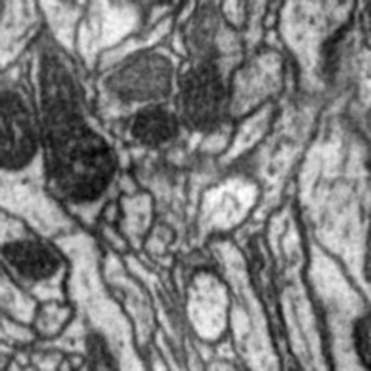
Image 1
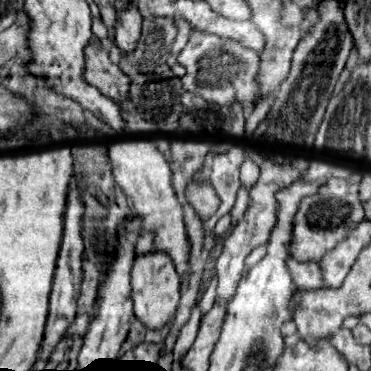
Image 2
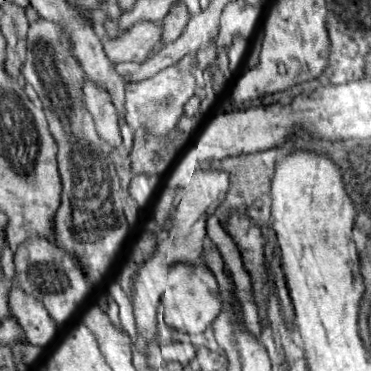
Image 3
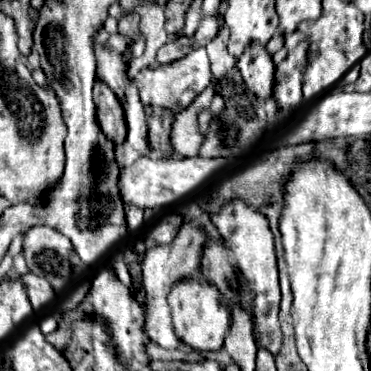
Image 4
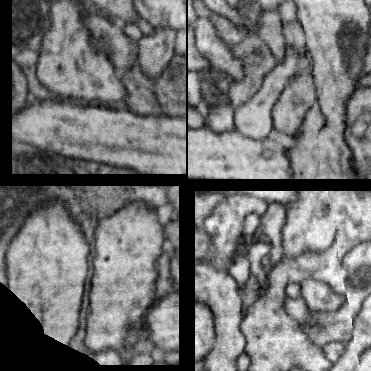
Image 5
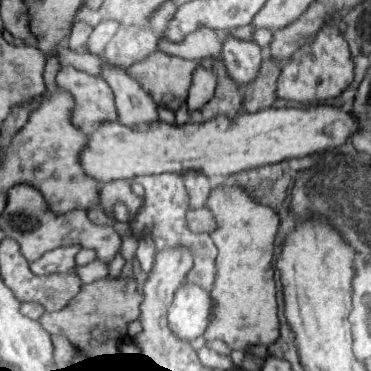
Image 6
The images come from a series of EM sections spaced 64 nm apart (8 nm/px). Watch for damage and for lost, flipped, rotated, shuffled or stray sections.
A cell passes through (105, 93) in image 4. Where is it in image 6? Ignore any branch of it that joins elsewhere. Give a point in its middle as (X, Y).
(94, 98)

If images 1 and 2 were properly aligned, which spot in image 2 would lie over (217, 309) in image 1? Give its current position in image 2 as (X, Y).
(145, 286)

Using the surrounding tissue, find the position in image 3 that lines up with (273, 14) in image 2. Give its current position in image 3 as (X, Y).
(107, 55)

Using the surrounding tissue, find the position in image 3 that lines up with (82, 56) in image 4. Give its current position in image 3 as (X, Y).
(72, 66)

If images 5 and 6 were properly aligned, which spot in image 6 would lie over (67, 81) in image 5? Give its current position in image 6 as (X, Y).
(323, 81)

